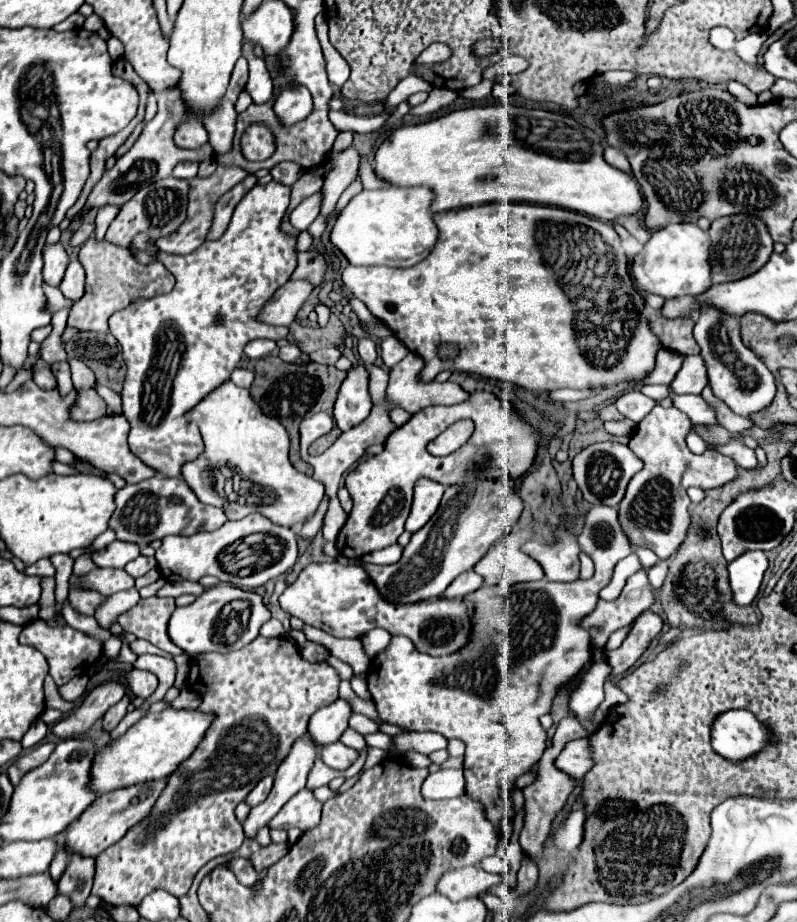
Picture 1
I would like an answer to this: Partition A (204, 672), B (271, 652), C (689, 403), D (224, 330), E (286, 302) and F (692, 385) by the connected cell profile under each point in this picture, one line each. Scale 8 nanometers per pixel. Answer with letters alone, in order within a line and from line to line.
A B
C
D
E
F

